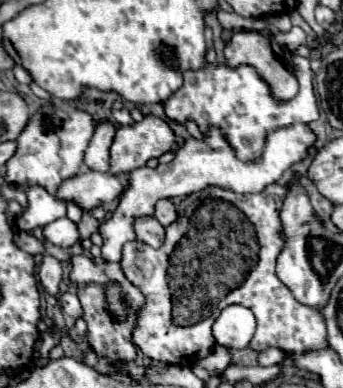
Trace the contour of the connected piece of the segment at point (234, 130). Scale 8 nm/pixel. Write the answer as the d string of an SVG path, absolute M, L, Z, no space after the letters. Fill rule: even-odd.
M297 55L292 58L292 64L294 74L301 79L300 91L290 101L278 101L272 95L270 85L250 65L230 67L226 63L206 63L198 71L184 71L184 85L164 103L166 117L182 125L194 121L202 133L216 127L222 131L238 159L258 161L266 145L266 137L272 131L284 129L292 123L310 123L318 119L310 60Z

